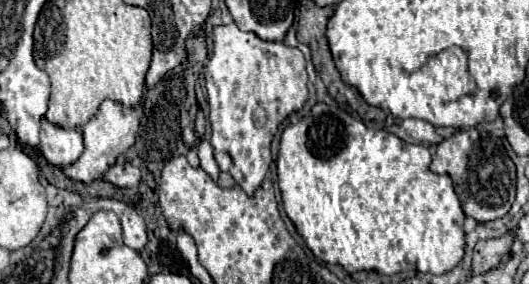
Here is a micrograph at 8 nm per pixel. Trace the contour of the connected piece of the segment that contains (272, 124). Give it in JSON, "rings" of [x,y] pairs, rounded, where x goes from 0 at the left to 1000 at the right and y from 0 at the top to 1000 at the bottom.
{"rings":[[[444,81],[406,95],[403,109],[403,194],[391,222],[388,285],[391,285],[391,356],[395,356],[395,433],[399,433],[399,518],[414,602],[429,602],[448,651],[478,687],[501,630],[512,553],[512,496],[531,440],[550,398],[565,391],[584,327],[580,327],[580,257],[577,257],[577,201],[561,165],[543,165],[527,144],[497,144],[482,116],[456,109]]]}

